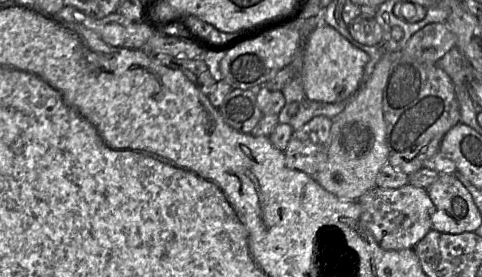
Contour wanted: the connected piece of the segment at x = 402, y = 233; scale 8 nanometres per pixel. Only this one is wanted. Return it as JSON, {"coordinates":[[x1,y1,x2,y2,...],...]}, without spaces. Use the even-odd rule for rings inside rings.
{"coordinates":[[407,184,397,189,374,187,358,199,361,206,361,221,379,246,385,250,414,249,416,244,433,229,431,217,434,204,428,191]]}

